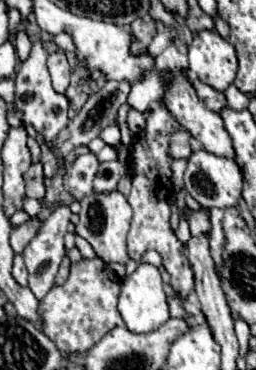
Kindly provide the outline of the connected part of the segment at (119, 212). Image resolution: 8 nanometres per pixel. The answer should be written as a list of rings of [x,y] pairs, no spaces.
[[[116,190],[112,194],[90,194],[82,200],[82,210],[80,210],[80,222],[76,224],[76,232],[90,242],[90,246],[94,248],[94,252],[106,262],[118,262],[118,264],[126,264],[128,258],[128,250],[126,250],[126,236],[130,230],[130,222],[132,222],[132,208],[128,204],[128,200]]]

